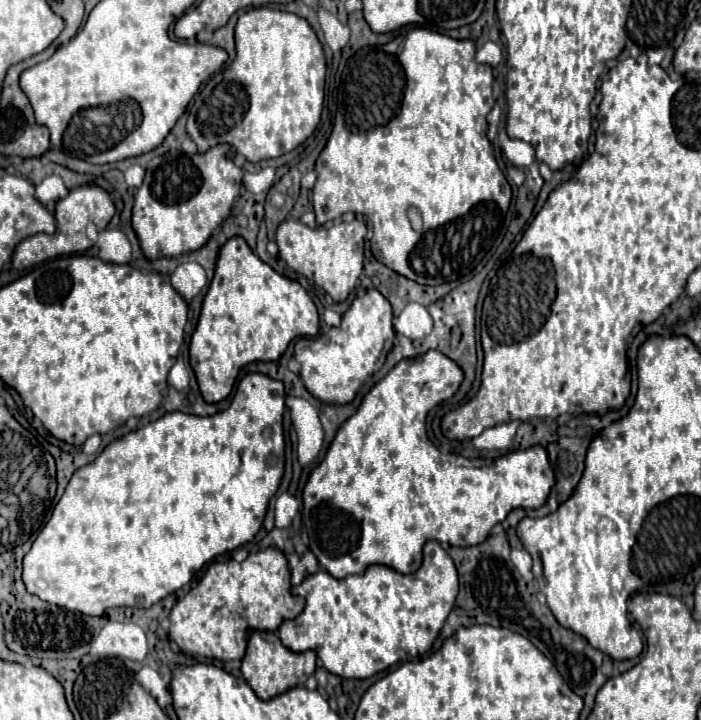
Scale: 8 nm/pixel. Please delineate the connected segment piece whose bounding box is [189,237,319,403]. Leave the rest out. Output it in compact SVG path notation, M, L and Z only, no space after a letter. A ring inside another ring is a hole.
M243 237L229 239L219 253L215 277L203 299L201 317L189 345L191 367L195 371L203 399L207 403L219 403L227 399L233 391L237 375L243 371L245 365L255 361L277 361L295 337L315 337L317 333L319 333L319 313L307 291L297 281L281 277L267 263L263 263L249 249Z

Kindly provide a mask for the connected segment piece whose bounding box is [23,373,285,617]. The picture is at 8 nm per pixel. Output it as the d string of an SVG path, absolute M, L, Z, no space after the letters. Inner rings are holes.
M249 373L239 381L227 411L213 417L175 411L107 445L93 463L75 471L51 519L23 557L27 591L93 617L109 607L147 609L191 583L213 557L249 543L261 529L269 499L283 479L283 411L283 383Z

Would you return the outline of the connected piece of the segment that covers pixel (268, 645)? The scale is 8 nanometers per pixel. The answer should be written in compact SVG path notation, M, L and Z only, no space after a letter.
M255 631L249 637L247 643L247 653L243 657L243 665L241 665L241 673L243 679L251 685L251 689L255 691L255 695L259 699L273 699L293 687L303 685L303 679L315 673L315 651L305 651L305 653L293 653L287 647L283 647L283 643L279 641L279 637L271 631Z

